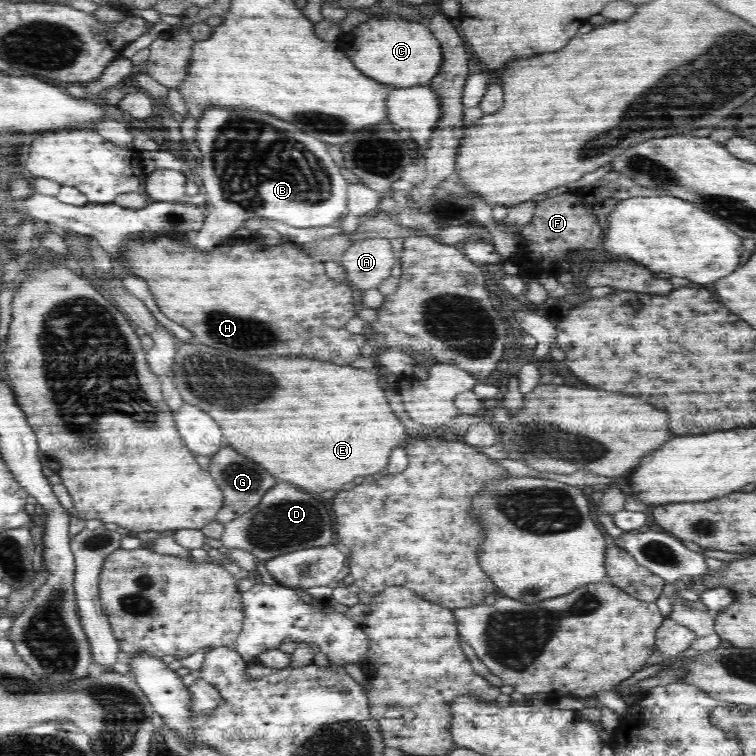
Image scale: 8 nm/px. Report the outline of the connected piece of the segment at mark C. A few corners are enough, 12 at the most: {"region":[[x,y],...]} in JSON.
{"region":[[370,20],[336,46],[392,88],[430,84],[442,49],[420,22]]}

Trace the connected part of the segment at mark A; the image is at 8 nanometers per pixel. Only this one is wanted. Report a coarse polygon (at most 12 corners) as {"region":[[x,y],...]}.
{"region":[[387,238],[356,241],[340,258],[347,283],[378,290],[394,267]]}

